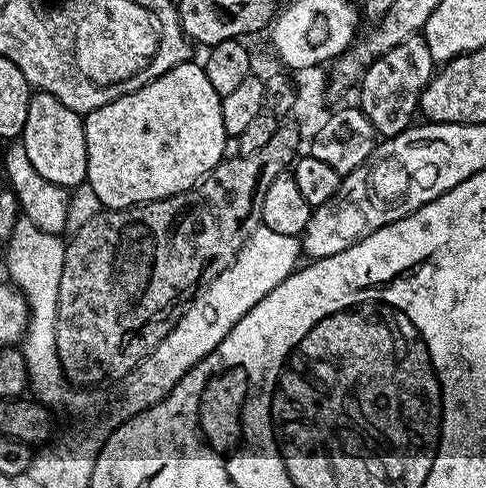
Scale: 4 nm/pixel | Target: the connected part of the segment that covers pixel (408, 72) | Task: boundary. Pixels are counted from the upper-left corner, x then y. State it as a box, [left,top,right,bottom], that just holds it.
[357,35,437,138]

